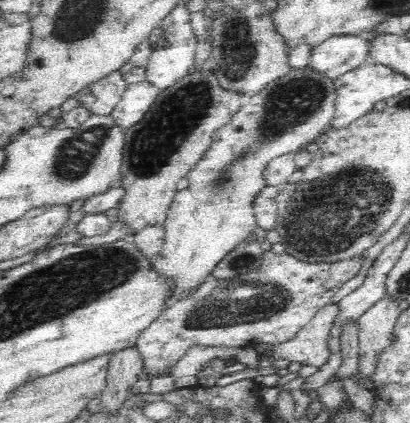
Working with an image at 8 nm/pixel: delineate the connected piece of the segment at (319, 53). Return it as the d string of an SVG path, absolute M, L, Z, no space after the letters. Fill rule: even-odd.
M361 34L331 35L315 45L310 67L323 71L335 81L342 73L365 64L369 57L369 41Z

